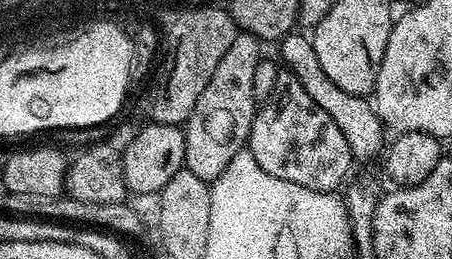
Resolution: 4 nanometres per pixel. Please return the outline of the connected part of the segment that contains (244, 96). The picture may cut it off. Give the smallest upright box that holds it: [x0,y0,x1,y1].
[183,31,263,183]

